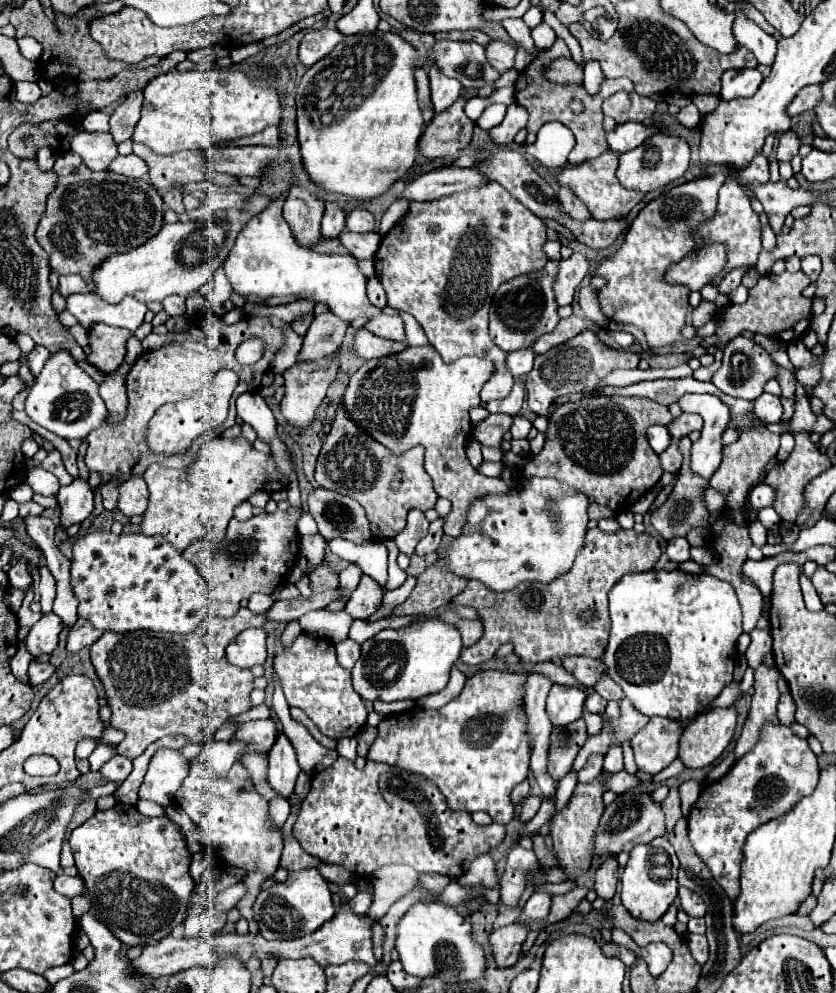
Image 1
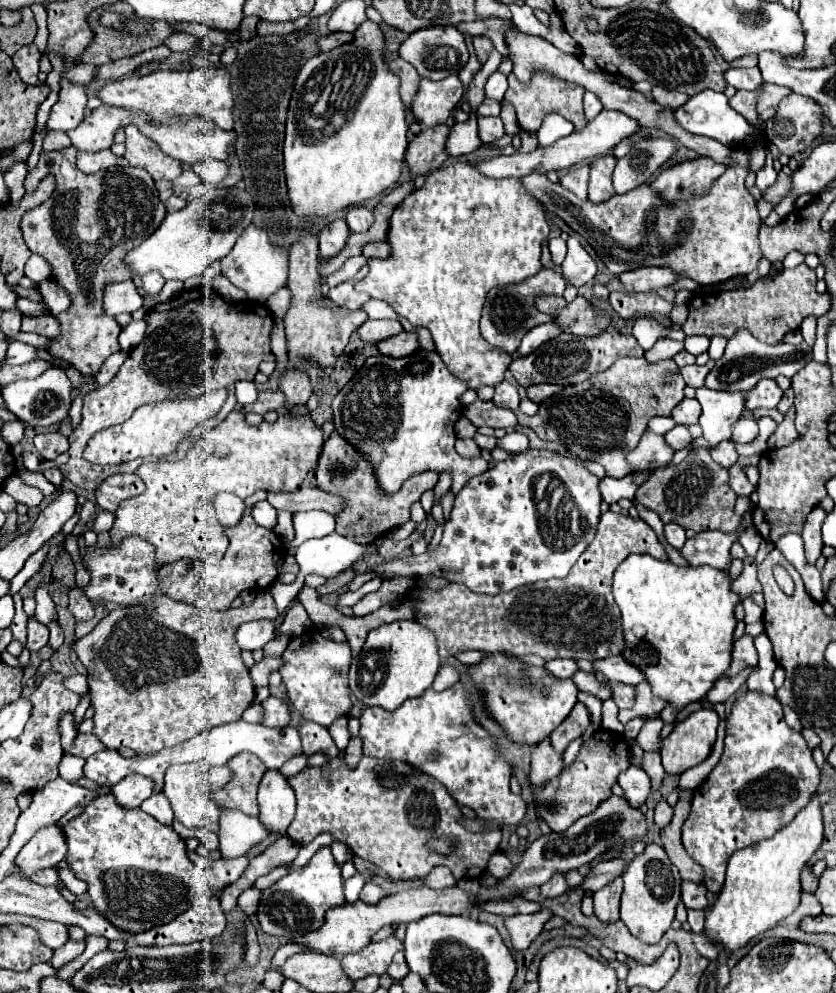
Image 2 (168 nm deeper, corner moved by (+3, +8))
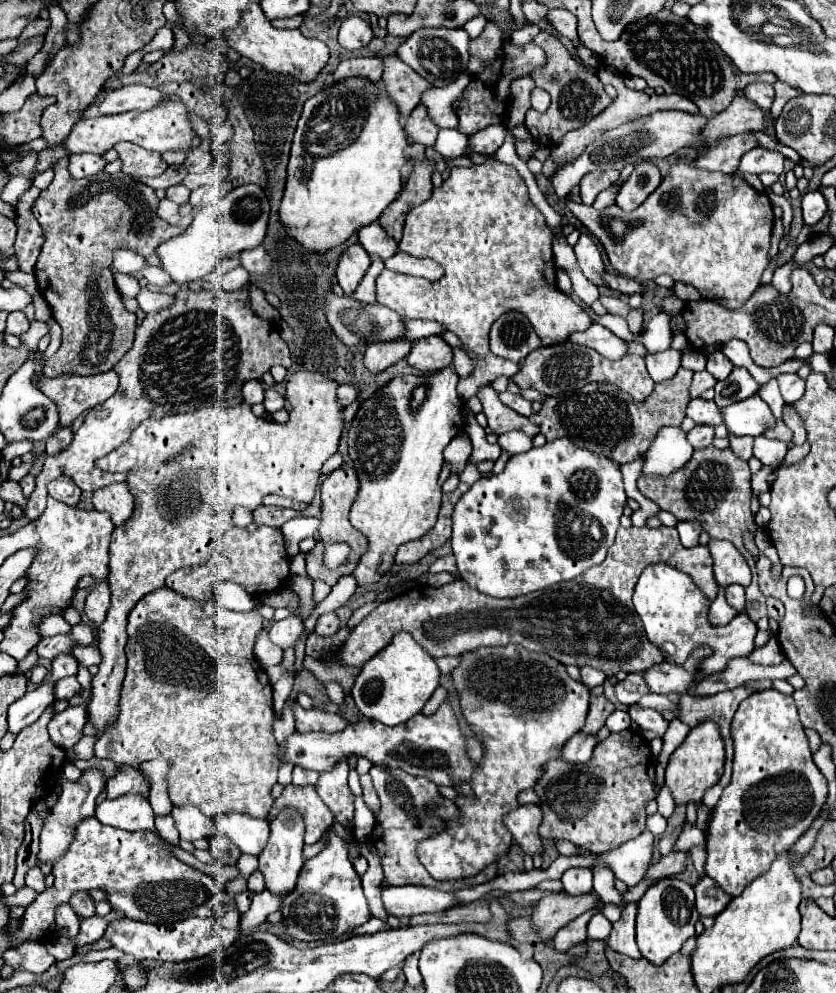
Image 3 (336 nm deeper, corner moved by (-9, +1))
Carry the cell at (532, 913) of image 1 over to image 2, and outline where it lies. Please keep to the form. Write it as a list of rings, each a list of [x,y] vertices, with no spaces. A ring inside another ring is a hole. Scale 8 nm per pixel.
[[[554,874],[554,876],[542,886],[542,894],[548,896],[548,898],[554,898],[554,896],[564,894],[566,888],[568,888],[568,884],[566,884],[566,876],[564,876],[564,874]]]

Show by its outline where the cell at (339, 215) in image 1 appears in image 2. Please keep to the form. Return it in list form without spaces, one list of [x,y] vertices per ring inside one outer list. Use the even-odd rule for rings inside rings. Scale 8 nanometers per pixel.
[[[336,220],[328,228],[324,228],[324,232],[318,238],[320,240],[320,260],[338,256],[342,252],[342,248],[346,246],[348,236],[350,236],[350,230],[344,220]]]

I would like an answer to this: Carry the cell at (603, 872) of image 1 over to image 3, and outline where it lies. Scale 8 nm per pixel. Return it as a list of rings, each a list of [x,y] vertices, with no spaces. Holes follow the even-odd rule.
[[[636,903],[624,905],[620,919],[616,923],[612,923],[608,945],[624,955],[640,957],[636,939],[634,939],[634,919],[636,919]]]

